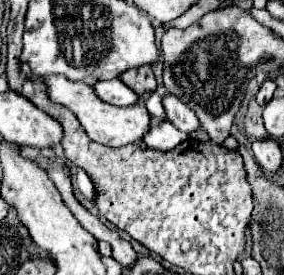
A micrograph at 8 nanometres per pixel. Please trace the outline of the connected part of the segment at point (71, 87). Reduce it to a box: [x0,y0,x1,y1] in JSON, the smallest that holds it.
[44,75,150,147]

